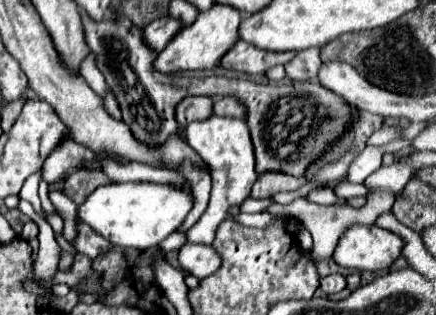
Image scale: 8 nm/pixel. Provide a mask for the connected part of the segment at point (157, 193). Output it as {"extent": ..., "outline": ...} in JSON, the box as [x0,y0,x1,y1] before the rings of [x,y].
{"extent":[77,182,193,250],"outline":[[[125,182],[99,186],[77,210],[77,220],[87,224],[93,232],[107,238],[121,248],[147,250],[157,246],[163,238],[177,230],[193,206],[193,196],[175,186],[161,186],[153,182]]]}

